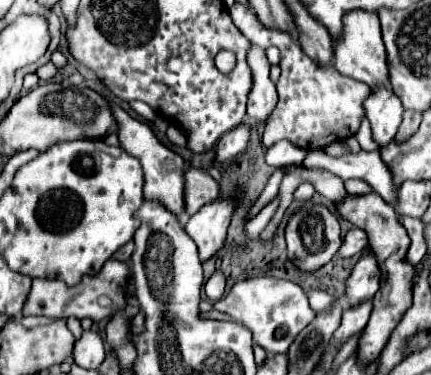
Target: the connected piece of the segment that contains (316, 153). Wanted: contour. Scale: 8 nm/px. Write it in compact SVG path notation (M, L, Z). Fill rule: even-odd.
M313 150L303 160L303 166L307 170L329 170L341 180L359 178L365 180L373 192L377 192L387 204L395 206L395 200L399 196L399 188L395 188L395 180L391 180L391 170L387 164L383 164L383 158L379 156L379 150L365 152L359 150L357 154L345 154L341 158L331 158L323 150Z

